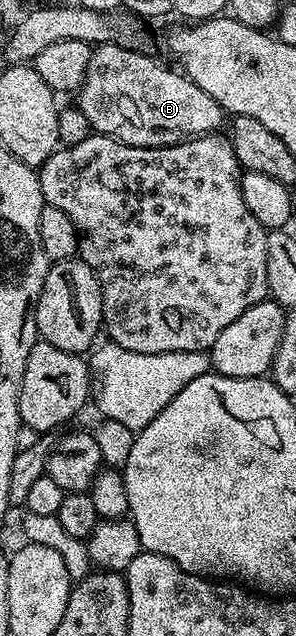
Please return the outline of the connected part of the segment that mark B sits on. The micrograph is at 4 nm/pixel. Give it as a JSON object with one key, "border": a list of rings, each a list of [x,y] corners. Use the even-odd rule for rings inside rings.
{"border":[[[106,42],[94,49],[91,64],[87,64],[87,76],[75,94],[76,109],[87,118],[93,132],[106,134],[128,146],[173,146],[176,142],[220,131],[226,125],[226,111],[214,98],[207,96],[199,84],[186,78],[180,69],[164,66],[141,52],[115,42]]]}

